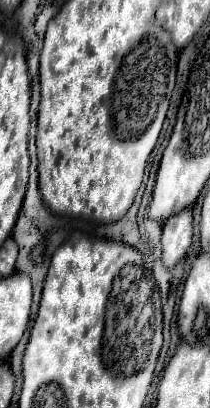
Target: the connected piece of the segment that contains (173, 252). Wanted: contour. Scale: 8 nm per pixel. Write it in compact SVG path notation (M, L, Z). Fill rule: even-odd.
M191 209L181 211L179 215L173 215L163 225L163 265L167 269L173 269L187 253L193 241L193 227L191 227Z

